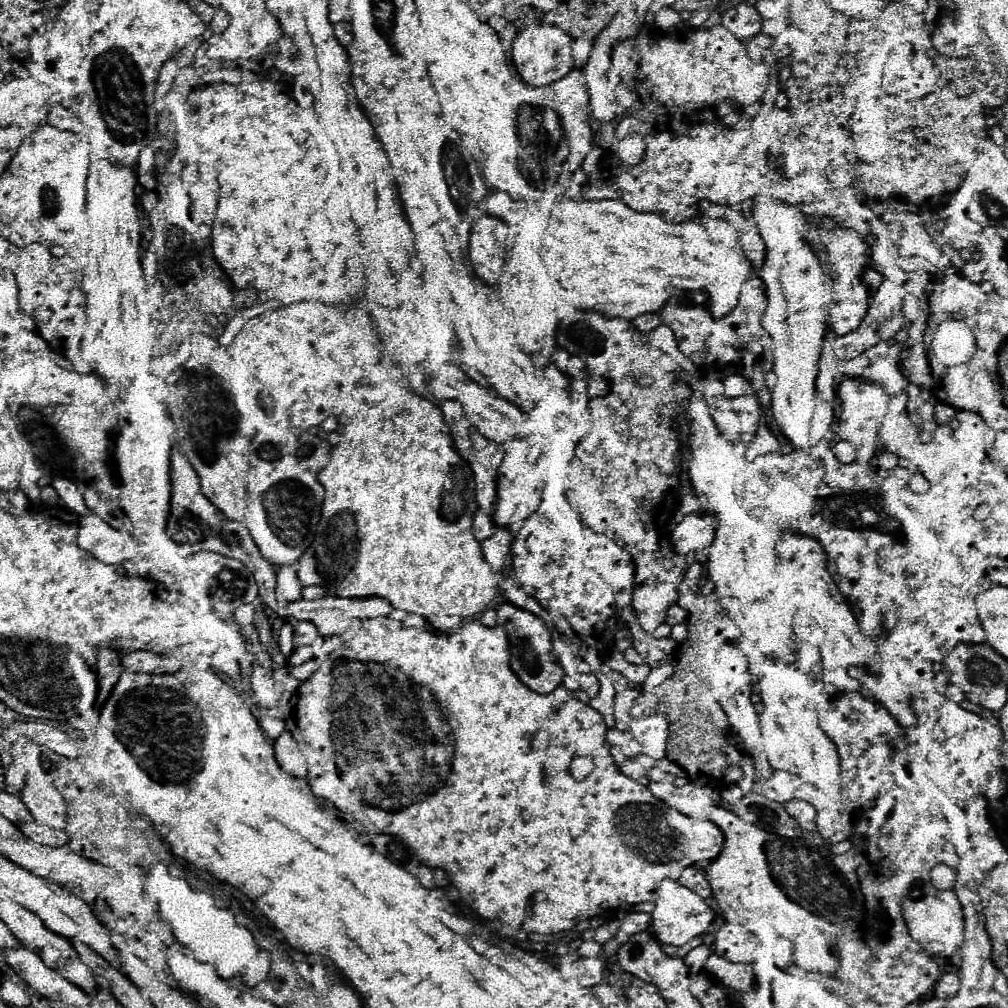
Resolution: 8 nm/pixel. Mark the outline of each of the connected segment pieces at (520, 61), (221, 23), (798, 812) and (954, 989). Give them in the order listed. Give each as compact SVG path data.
M532 23L532 25L522 27L516 33L516 39L512 43L512 55L518 67L518 73L532 87L550 85L562 79L564 75L568 75L576 67L574 57L572 57L572 37L564 33L560 27L548 25L548 23Z
M216 11L214 17L212 17L212 21L210 21L210 29L214 33L222 33L226 29L226 25L228 25L228 15L224 11Z
M788 801L786 803L786 811L790 817L794 817L798 821L798 825L808 831L808 833L816 833L816 811L812 805L804 803L804 801Z
M946 973L940 977L940 981L936 985L936 995L948 999L948 997L954 997L958 993L958 989L960 989L958 973Z

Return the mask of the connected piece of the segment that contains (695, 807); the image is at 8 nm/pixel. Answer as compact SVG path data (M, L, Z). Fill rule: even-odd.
M650 783L648 785L652 795L664 799L668 805L672 805L674 809L678 809L680 813L694 817L694 819L706 819L708 811L714 805L724 805L720 801L716 801L714 797L708 795L708 789L696 783L688 783L688 785L674 785L674 783Z

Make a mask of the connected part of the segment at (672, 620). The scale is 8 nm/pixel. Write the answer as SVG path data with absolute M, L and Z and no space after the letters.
M674 603L674 605L668 609L664 621L666 621L668 625L676 625L676 623L682 623L682 621L684 621L684 615L686 615L684 609L680 609L680 607Z

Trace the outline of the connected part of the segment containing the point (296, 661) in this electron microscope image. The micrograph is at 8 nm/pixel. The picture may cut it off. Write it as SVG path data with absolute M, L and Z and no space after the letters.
M310 646L296 647L293 653L288 657L286 671L288 672L290 668L309 661L312 657L313 653Z

